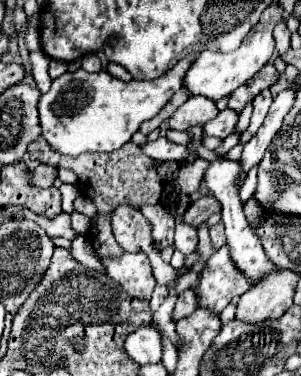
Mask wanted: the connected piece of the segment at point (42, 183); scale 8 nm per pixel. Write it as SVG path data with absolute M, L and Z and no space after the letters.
M32 168L30 174L32 174L32 178L30 178L30 184L32 186L52 188L52 182L56 180L58 170L56 168Z

